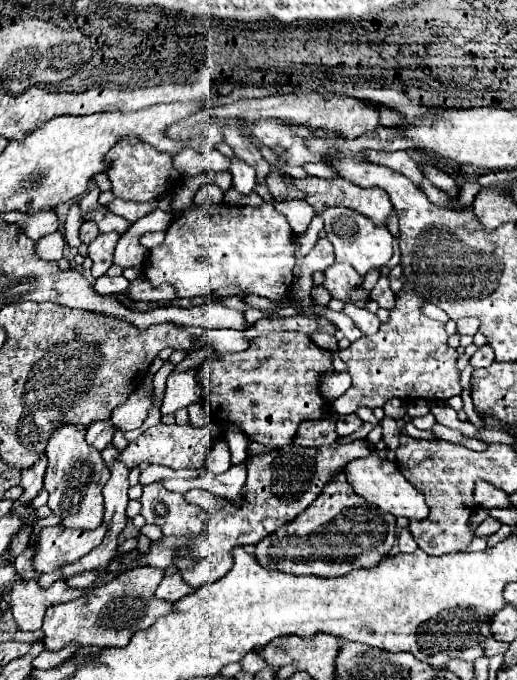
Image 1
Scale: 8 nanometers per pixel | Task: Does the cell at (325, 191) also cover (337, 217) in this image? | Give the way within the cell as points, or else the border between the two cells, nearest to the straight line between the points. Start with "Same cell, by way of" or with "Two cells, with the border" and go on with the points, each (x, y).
Two cells, with the border (319, 214), (326, 208), (343, 206), (344, 208), (355, 210), (362, 216), (366, 216), (377, 227), (387, 227)

